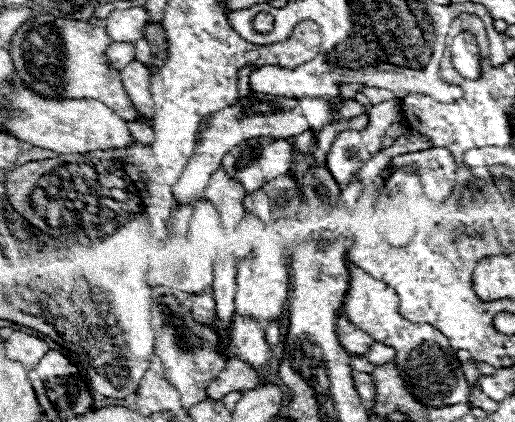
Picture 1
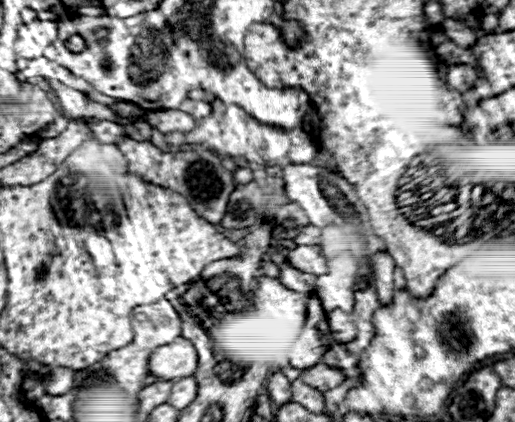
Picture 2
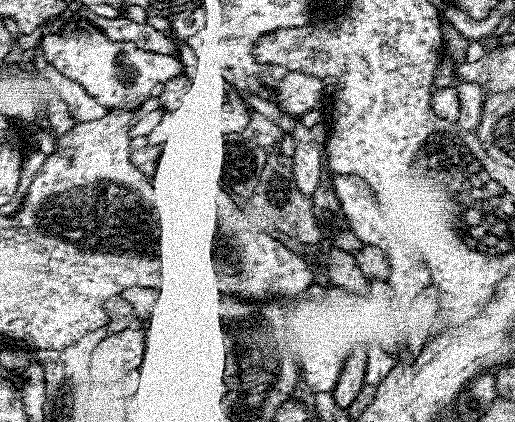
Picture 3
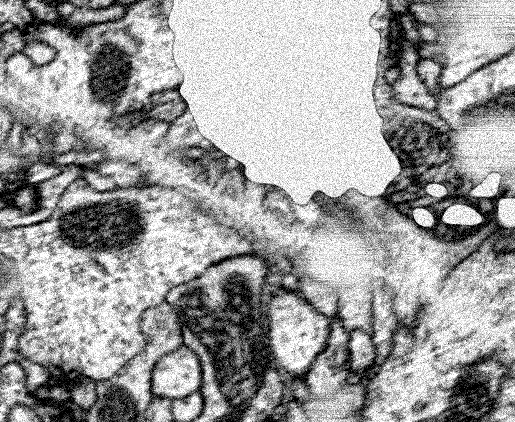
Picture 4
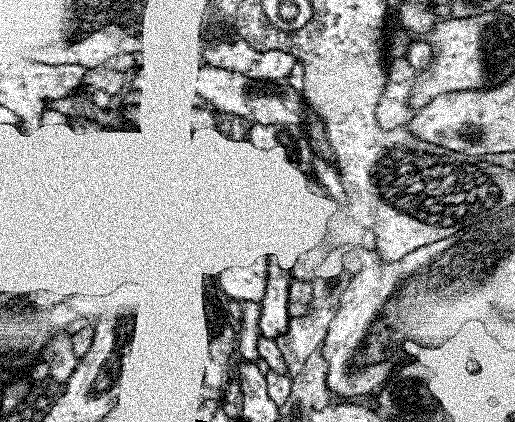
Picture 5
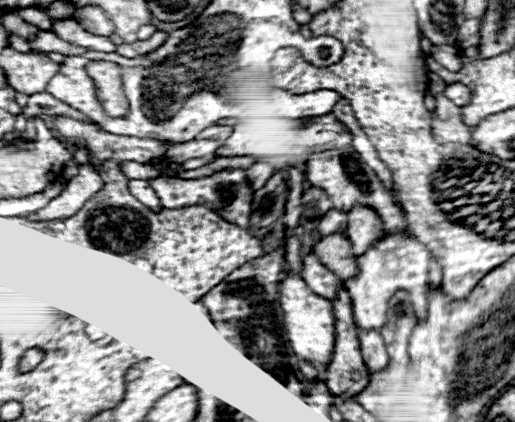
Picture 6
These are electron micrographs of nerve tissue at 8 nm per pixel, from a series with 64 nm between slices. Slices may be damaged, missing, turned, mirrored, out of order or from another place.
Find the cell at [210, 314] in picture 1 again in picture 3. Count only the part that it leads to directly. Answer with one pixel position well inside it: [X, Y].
[378, 366]

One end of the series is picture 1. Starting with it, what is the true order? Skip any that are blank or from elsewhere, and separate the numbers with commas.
1, 5, 6, 2, 4, 3

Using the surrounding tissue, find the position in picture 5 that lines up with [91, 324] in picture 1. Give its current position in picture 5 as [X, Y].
[400, 310]

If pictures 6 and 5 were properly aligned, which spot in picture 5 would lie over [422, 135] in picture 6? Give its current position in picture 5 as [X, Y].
[369, 112]

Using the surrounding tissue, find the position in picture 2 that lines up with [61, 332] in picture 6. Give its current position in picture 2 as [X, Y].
[66, 248]

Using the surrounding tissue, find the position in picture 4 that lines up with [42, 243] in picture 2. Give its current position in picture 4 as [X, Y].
[52, 266]

